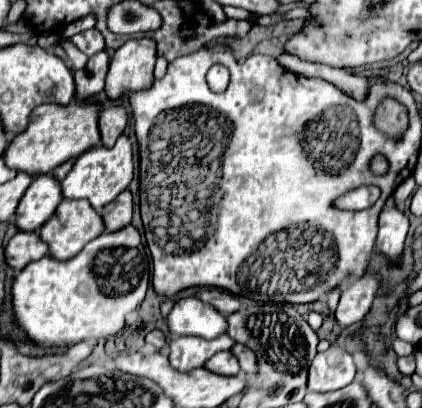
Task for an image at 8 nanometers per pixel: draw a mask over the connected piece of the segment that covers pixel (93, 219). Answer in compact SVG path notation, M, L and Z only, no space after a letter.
M62 201L56 215L38 231L48 245L50 257L58 261L72 259L86 243L104 233L102 217L84 201Z

